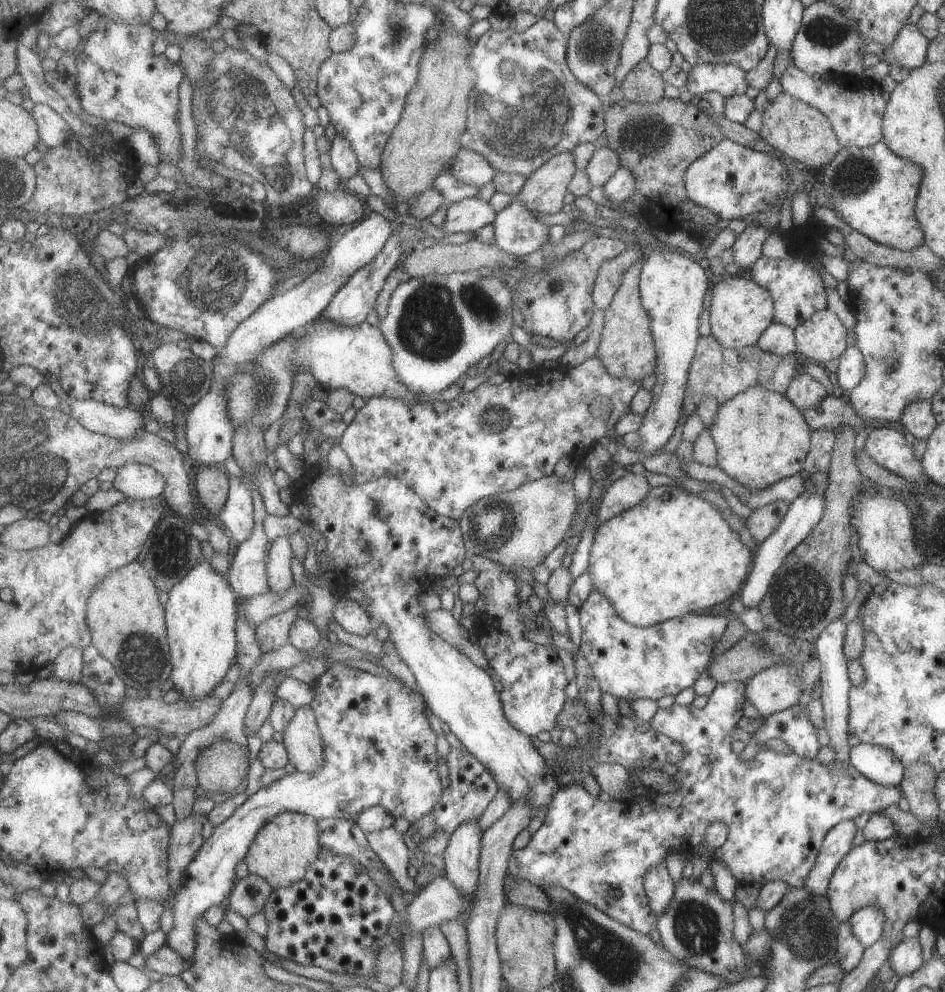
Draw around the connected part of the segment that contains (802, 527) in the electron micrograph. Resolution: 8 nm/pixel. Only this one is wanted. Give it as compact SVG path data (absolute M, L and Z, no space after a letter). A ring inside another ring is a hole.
M826 471L822 473L818 472L818 474L811 476L810 480L815 484L816 492L812 494L812 492L805 491L799 498L790 503L788 512L782 518L780 526L776 528L776 531L767 540L759 543L759 546L754 550L750 574L748 574L747 580L737 595L743 606L747 609L760 605L766 592L769 590L770 584L772 584L774 572L782 566L786 556L810 534L816 527L816 524L822 519L825 510L824 492L828 487L828 474L829 472Z

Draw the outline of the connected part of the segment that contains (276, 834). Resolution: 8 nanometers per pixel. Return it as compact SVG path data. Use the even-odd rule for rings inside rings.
M284 812L270 822L260 832L259 838L252 844L250 856L246 858L251 874L266 878L275 890L292 886L308 875L308 870L320 858L321 842L319 819L300 812Z

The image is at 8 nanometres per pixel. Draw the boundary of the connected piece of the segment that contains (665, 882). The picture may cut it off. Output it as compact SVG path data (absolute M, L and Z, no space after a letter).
M665 864L648 870L646 874L646 898L648 908L658 918L668 910L675 892L675 886Z

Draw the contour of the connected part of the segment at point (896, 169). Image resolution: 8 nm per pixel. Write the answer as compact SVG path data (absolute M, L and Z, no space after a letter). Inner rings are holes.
M879 141L867 148L844 148L824 168L819 187L826 189L834 210L857 232L874 242L900 251L925 245L925 236L916 219L916 202L924 170L896 156Z

